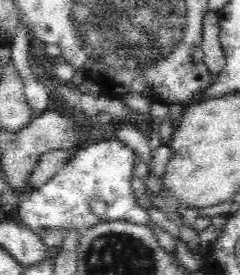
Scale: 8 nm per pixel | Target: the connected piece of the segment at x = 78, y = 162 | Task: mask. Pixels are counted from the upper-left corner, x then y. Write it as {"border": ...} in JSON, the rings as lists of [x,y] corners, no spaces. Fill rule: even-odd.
{"border":[[[106,139],[106,141],[90,141],[88,147],[76,149],[66,165],[44,185],[36,187],[26,199],[22,195],[20,201],[20,217],[22,225],[30,227],[36,235],[40,235],[42,227],[52,229],[80,229],[82,233],[88,231],[92,225],[112,219],[124,219],[128,223],[148,227],[154,231],[158,227],[150,215],[148,209],[138,201],[140,197],[134,193],[132,179],[138,165],[138,153],[120,139]],[[102,201],[106,205],[104,217],[98,217],[92,211],[92,203]]]}

